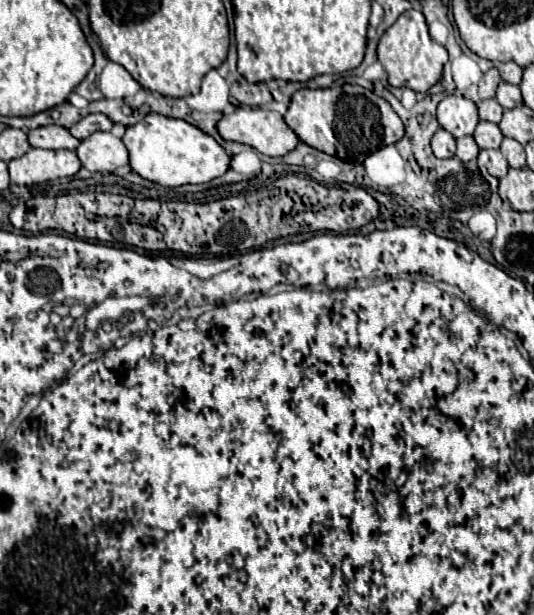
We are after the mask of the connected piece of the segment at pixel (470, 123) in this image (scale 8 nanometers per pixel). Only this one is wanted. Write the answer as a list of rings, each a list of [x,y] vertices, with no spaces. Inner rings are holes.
[[[448,95],[438,103],[438,123],[456,139],[472,135],[478,121],[476,105],[462,95]]]

